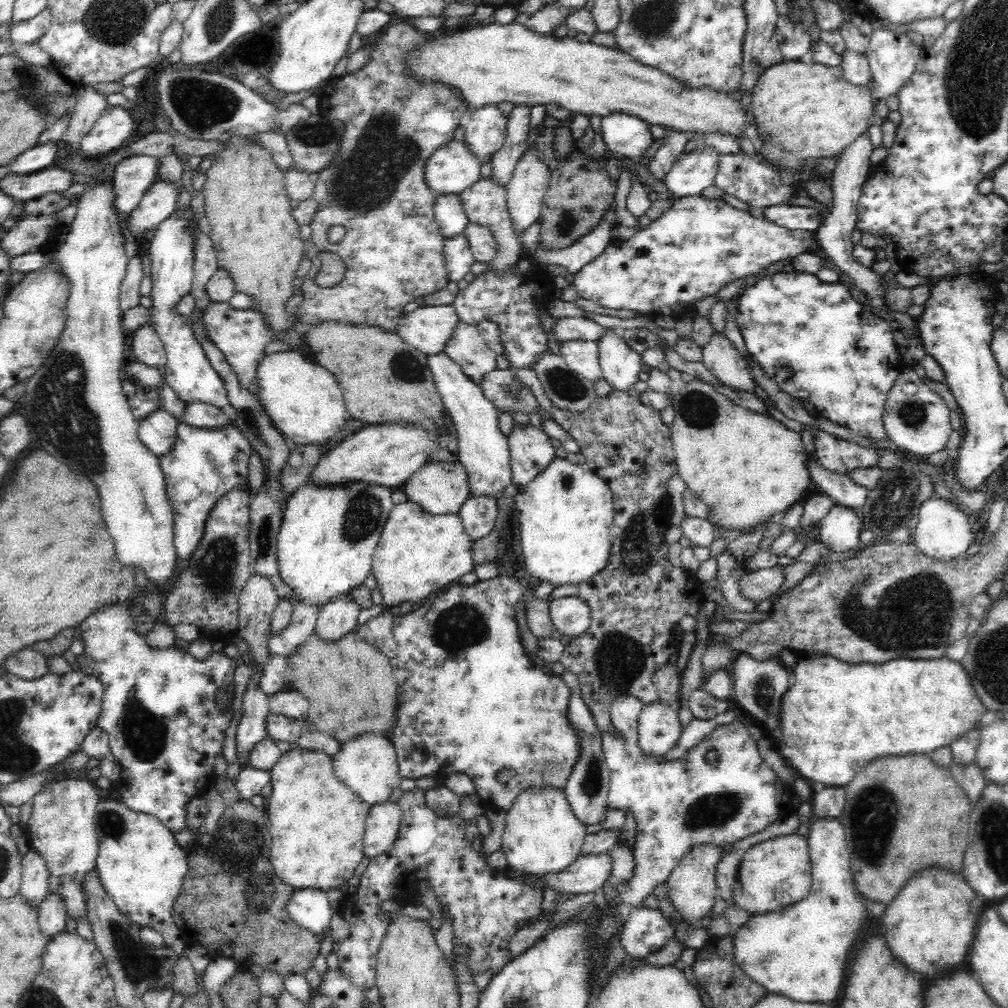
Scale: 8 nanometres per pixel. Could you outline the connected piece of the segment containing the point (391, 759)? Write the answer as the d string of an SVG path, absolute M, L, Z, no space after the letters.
M373 732L360 734L343 743L332 756L333 769L337 779L353 790L370 807L388 801L394 788L399 788L402 777L397 763L397 752L390 739Z

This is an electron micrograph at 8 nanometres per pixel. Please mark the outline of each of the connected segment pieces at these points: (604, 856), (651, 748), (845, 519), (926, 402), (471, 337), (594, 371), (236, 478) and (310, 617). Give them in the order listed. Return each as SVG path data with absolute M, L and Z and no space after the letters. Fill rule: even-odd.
M609 851L597 855L580 855L557 875L540 876L544 890L551 888L571 895L586 894L600 889L612 870Z
M652 703L643 706L638 716L638 746L652 756L663 756L682 734L677 708Z
M832 506L828 514L820 520L816 530L817 539L828 551L846 552L857 548L863 525L859 511L847 506Z
M912 366L905 367L889 390L886 404L884 404L885 434L896 446L904 448L907 452L911 452L910 454L930 458L932 455L936 455L936 452L945 450L946 443L953 431L950 426L950 411L944 399L922 382ZM906 382L914 382L917 386L917 392L912 396L904 393L902 386Z
M459 320L443 352L477 385L482 382L484 374L497 369L498 355L488 348L484 338L477 331L477 325Z
M568 340L562 342L560 352L570 370L592 382L603 378L597 342Z
M179 424L172 450L167 455L160 456L159 459L160 468L166 480L168 502L172 505L172 513L175 516L174 542L177 559L180 561L188 562L195 554L199 543L205 536L206 516L210 514L216 501L232 489L247 489L248 459L251 451L250 443L238 428L228 426L222 430L213 430L213 428L196 428L189 424Z
M294 603L290 622L280 632L269 638L268 650L272 655L288 658L300 644L304 644L315 632L320 608Z

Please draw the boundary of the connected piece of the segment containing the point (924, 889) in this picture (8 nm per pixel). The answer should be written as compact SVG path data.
M935 867L923 872L924 874L920 878L912 880L912 884L906 884L893 901L882 907L883 914L879 922L882 922L882 926L884 926L886 944L896 960L902 962L908 970L922 974L924 978L936 978L938 974L944 974L944 972L948 972L948 968L966 960L972 940L975 938L975 930L981 918L980 914L986 906L982 904L983 900L976 896L972 887L965 881L965 877L962 880L958 876L952 878L949 871Z

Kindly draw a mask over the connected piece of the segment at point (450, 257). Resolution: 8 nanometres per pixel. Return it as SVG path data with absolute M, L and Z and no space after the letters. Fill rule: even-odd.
M462 232L445 239L443 251L448 278L457 283L470 272L470 266L475 262L466 235Z

